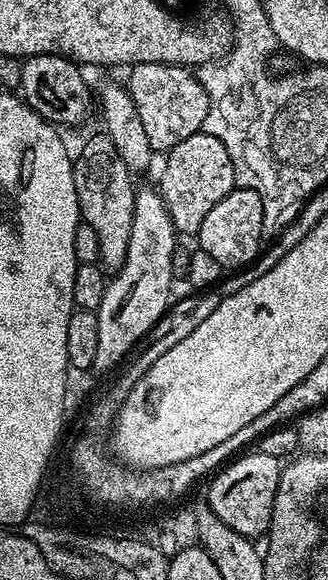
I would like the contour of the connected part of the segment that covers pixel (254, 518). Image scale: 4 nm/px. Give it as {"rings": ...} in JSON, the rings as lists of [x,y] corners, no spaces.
{"rings":[[[260,449],[250,450],[234,458],[212,476],[213,484],[209,487],[207,506],[219,521],[223,521],[235,533],[248,537],[264,536],[268,532],[269,522],[273,516],[273,502],[282,466],[282,460],[267,457],[267,453]]]}

